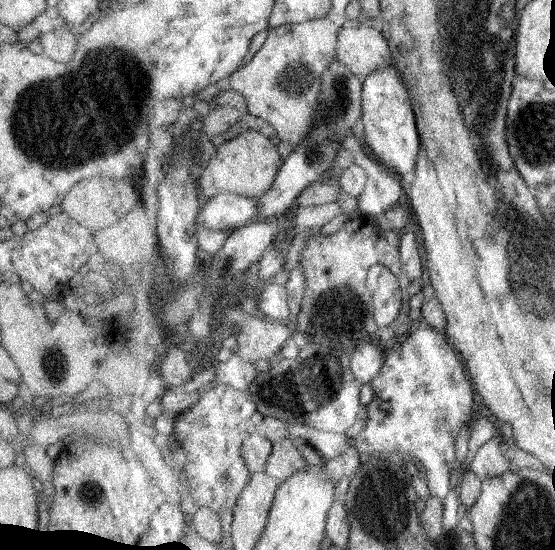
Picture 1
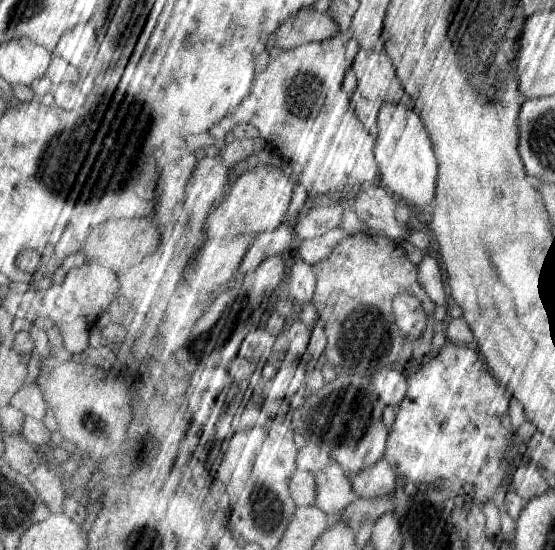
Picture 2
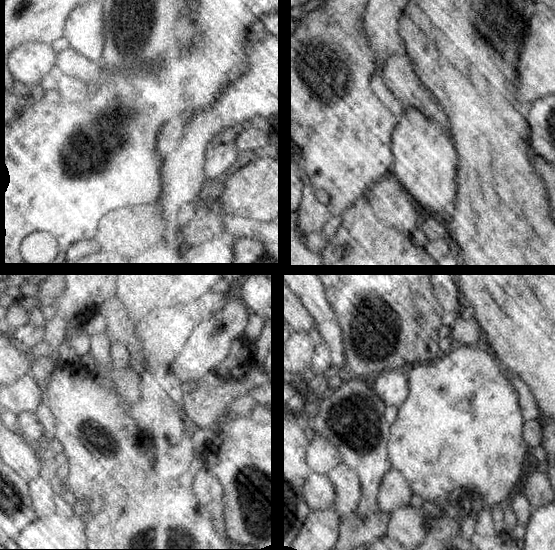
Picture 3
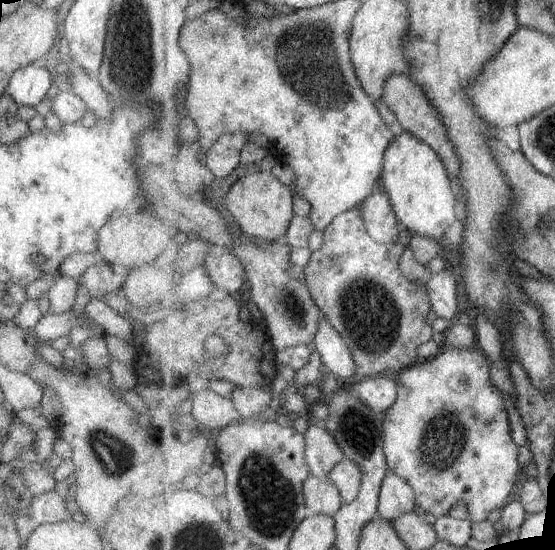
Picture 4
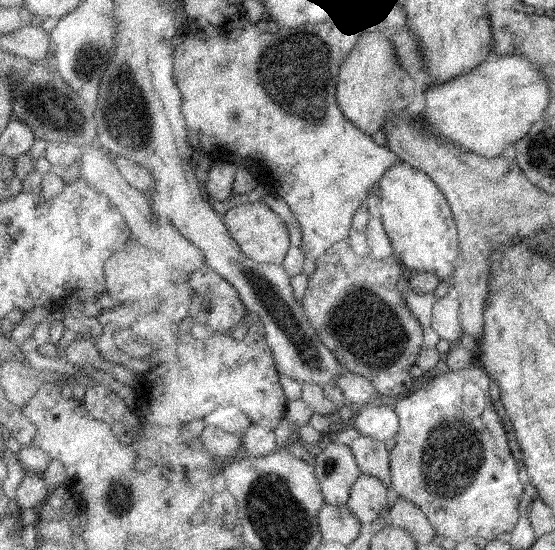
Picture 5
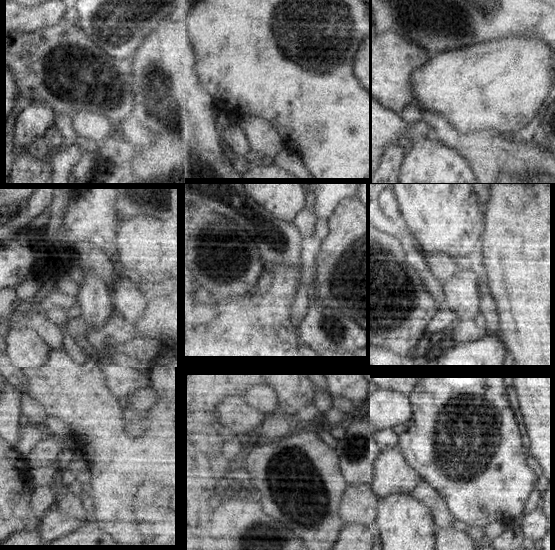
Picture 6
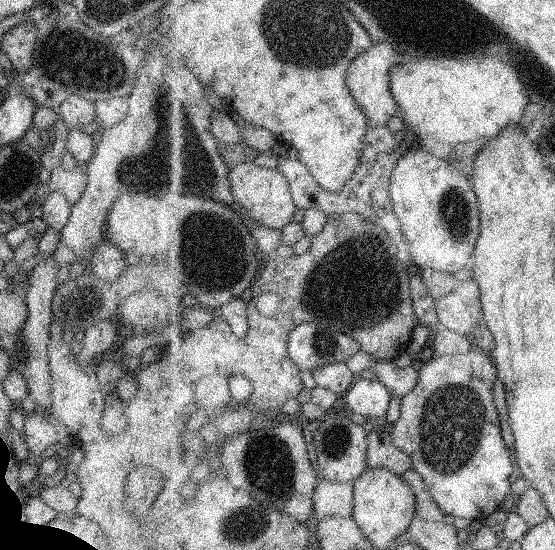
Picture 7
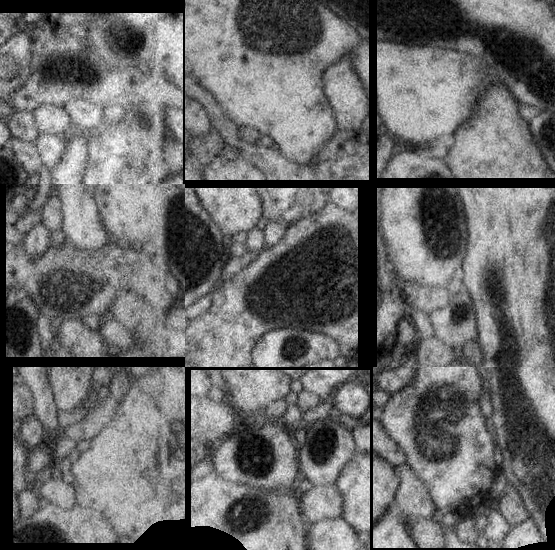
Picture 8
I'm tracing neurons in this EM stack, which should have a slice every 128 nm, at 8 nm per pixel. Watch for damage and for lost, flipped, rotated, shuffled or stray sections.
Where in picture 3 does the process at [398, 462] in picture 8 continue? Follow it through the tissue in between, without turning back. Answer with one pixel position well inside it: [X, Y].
[349, 483]

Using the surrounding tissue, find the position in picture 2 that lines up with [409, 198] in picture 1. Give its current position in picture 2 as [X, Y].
[426, 217]

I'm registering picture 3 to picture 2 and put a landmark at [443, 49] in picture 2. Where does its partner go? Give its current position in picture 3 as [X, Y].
[456, 38]

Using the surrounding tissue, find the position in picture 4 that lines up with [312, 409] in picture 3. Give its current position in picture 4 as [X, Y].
[306, 409]

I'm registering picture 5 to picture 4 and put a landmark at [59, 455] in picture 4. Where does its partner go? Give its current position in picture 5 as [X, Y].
[69, 495]

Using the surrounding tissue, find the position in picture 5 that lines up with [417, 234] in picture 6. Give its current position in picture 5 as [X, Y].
[403, 267]

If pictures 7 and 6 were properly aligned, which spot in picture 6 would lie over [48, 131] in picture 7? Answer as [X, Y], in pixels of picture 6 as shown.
[61, 151]

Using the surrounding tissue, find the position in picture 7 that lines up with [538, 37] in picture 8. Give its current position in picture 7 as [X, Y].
[548, 45]

